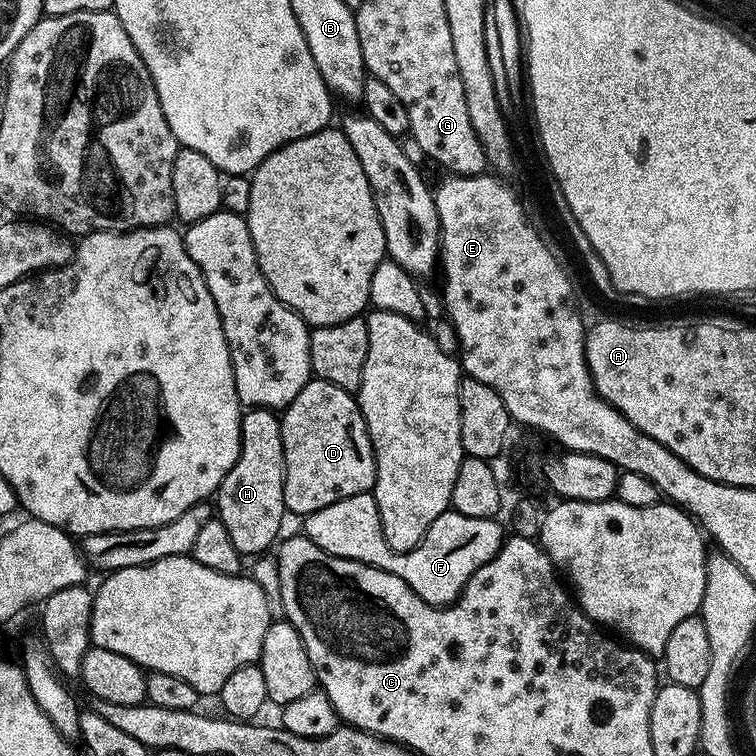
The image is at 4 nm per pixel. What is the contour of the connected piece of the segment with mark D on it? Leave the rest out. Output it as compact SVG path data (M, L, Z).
M315 378L309 380L306 386L302 386L302 390L298 390L298 398L294 398L294 402L290 402L287 408L283 409L280 425L282 426L282 450L284 451L284 507L291 515L293 512L297 518L306 517L314 510L322 510L322 506L330 506L342 498L371 492L376 485L376 455L372 452L372 443L368 437L368 427L364 421L364 415L360 413L357 397L353 393L342 390L342 386L334 386L334 382Z

